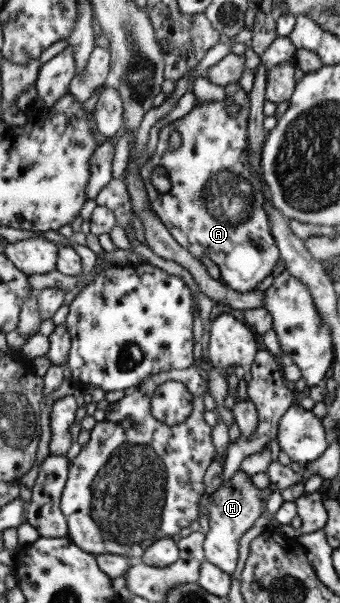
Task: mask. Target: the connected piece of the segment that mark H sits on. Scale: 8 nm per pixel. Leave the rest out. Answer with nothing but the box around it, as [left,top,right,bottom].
[202,471,271,574]

